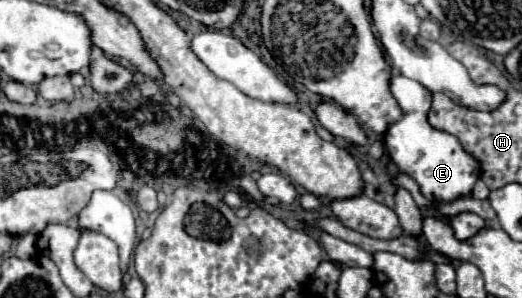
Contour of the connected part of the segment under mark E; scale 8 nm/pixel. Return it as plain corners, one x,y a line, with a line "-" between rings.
395,75
391,79
391,93
403,111
403,119
391,125
383,139
397,167
419,183
421,193
433,203
433,209
439,203
453,203
463,195
471,195
477,179
481,177
479,161
463,149
455,135
439,131
427,123
427,111
431,109
433,95
419,81
407,79
405,75

